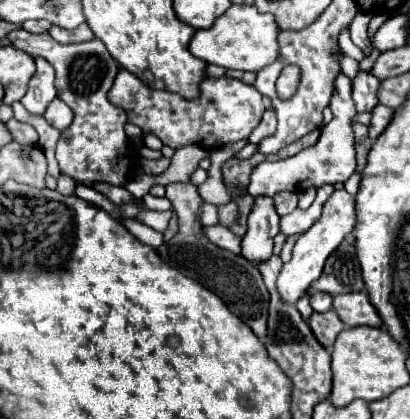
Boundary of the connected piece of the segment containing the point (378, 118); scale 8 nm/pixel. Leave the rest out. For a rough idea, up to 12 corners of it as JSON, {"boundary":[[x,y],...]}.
{"boundary":[[377,104],[371,110],[371,142],[387,128],[393,110]]}

